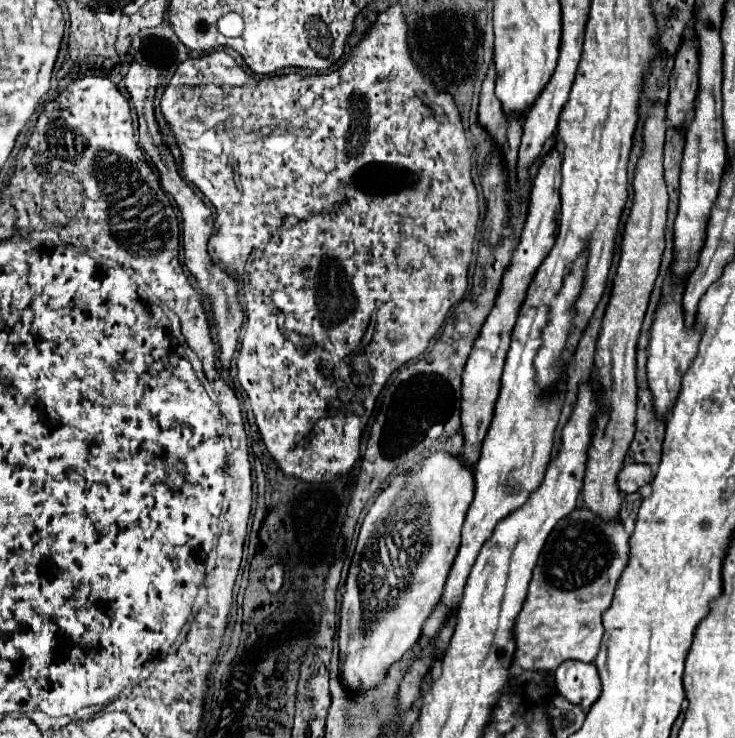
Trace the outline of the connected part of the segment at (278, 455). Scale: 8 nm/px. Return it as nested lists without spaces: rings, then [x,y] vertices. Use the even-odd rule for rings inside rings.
[[[392,5],[388,11],[380,13],[374,27],[364,35],[364,39],[360,41],[360,45],[352,51],[352,57],[348,59],[348,63],[334,71],[334,73],[328,73],[328,75],[310,75],[310,77],[302,77],[298,73],[290,73],[290,75],[282,75],[282,77],[264,77],[264,79],[256,79],[256,77],[250,77],[244,73],[244,69],[240,65],[236,65],[236,61],[226,53],[226,51],[212,51],[212,53],[206,53],[202,57],[196,57],[196,59],[186,59],[184,63],[178,65],[174,77],[170,79],[170,85],[166,87],[164,95],[162,95],[162,101],[160,101],[160,109],[162,109],[162,115],[164,119],[170,123],[174,135],[176,135],[176,143],[182,151],[182,173],[184,173],[184,179],[186,181],[192,181],[208,199],[210,203],[214,205],[216,209],[216,233],[210,241],[210,257],[224,269],[228,269],[228,273],[232,275],[240,275],[240,277],[246,277],[246,285],[244,285],[244,309],[246,309],[246,315],[252,315],[246,319],[246,329],[244,329],[244,335],[242,335],[242,347],[240,347],[240,355],[238,355],[238,381],[242,385],[242,389],[248,393],[250,397],[250,403],[252,403],[252,409],[254,409],[254,415],[256,415],[256,425],[262,433],[262,439],[268,447],[268,453],[274,457],[274,461],[282,467],[282,471],[286,475],[294,475],[294,477],[300,477],[304,481],[334,481],[338,479],[342,473],[350,471],[352,465],[356,463],[358,455],[360,455],[360,433],[364,429],[364,421],[366,421],[366,415],[372,413],[372,407],[374,407],[374,401],[380,393],[380,389],[386,385],[388,377],[398,369],[402,367],[404,363],[408,363],[410,359],[416,359],[430,343],[430,339],[436,335],[436,331],[440,329],[440,325],[444,323],[444,317],[448,313],[448,309],[458,303],[464,293],[466,293],[466,287],[468,287],[468,265],[470,265],[470,257],[472,257],[472,245],[474,245],[474,237],[476,237],[476,223],[478,223],[478,197],[476,197],[476,187],[472,183],[472,177],[470,177],[470,169],[472,169],[472,163],[470,163],[470,147],[468,147],[468,141],[466,141],[466,135],[464,135],[464,127],[462,127],[462,121],[460,121],[460,113],[452,101],[452,97],[448,93],[438,93],[432,85],[430,79],[426,79],[424,75],[420,75],[420,71],[416,69],[412,57],[410,57],[410,51],[408,51],[408,27],[406,27],[406,21],[404,21],[404,15],[400,13],[400,7],[398,5]],[[316,101],[322,101],[320,109],[318,109],[318,115],[314,119],[304,119],[308,121],[308,127],[302,129],[302,135],[296,139],[296,171],[290,169],[290,165],[282,165],[282,161],[278,161],[278,155],[268,151],[264,145],[258,145],[256,141],[248,141],[246,137],[252,135],[252,133],[258,133],[260,129],[294,129],[294,121],[300,119],[302,115],[306,115]],[[240,141],[248,141],[248,145],[242,149],[236,147],[236,143]],[[198,145],[220,145],[220,155],[218,153],[210,153],[210,151],[202,151],[198,149]]]

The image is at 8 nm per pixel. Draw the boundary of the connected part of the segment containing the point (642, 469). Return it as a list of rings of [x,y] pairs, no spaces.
[[[624,465],[618,473],[618,489],[622,493],[636,493],[644,483],[650,481],[650,467],[648,465]]]

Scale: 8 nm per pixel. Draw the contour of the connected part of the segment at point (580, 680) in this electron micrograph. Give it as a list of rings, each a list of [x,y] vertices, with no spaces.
[[[568,661],[568,665],[560,665],[560,669],[556,669],[554,677],[558,693],[572,705],[582,707],[584,713],[588,713],[592,703],[600,697],[600,679],[592,663]]]

